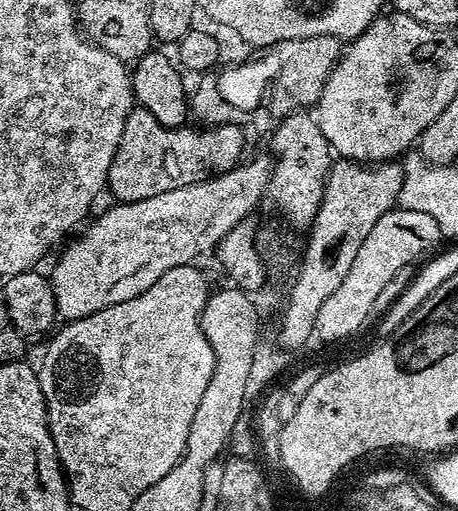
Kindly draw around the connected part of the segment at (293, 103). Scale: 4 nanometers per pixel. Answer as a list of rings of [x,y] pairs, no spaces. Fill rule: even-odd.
[[[335,36],[284,40],[268,48],[269,56],[266,59],[250,65],[250,73],[257,75],[259,82],[269,83],[269,96],[265,99],[265,107],[274,115],[274,120],[280,121],[288,115],[305,113],[316,108],[323,93],[323,85],[327,85],[327,77],[341,58],[342,50],[342,40]]]

